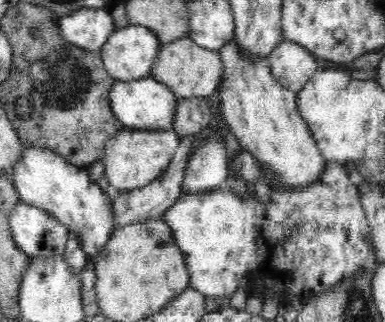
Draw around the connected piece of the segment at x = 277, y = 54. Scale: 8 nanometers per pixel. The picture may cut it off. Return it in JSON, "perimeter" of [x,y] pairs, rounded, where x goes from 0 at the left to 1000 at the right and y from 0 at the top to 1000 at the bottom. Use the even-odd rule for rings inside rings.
{"perimeter":[[[732,124],[694,171],[706,236],[751,283],[782,283],[823,227],[821,180],[774,134]]]}

